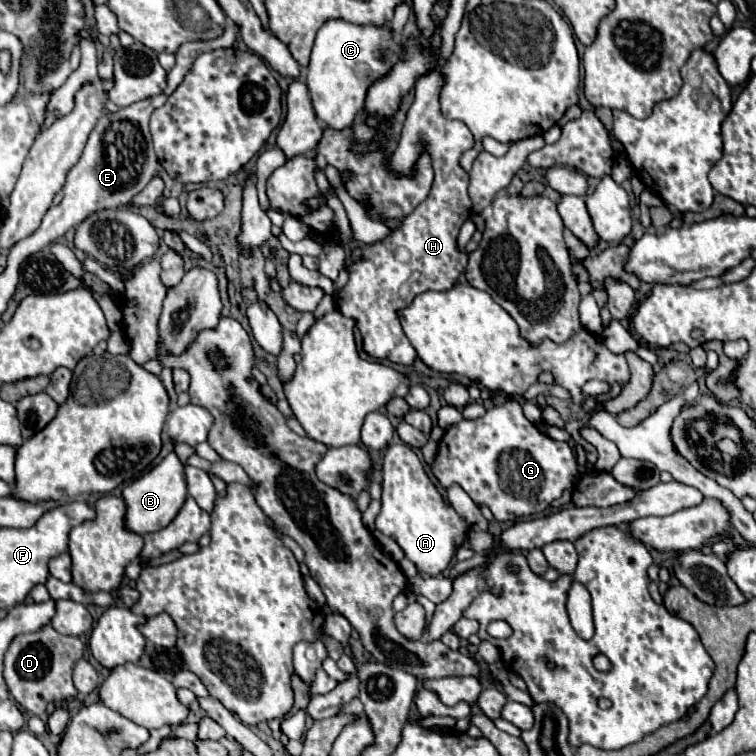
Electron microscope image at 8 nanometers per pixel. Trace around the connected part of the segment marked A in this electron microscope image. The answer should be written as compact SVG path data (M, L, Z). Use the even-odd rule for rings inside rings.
M388 446L382 462L382 474L382 510L376 518L376 528L396 540L406 558L412 560L420 572L430 576L444 572L466 538L466 520L444 502L442 494L424 472L420 458L410 446Z

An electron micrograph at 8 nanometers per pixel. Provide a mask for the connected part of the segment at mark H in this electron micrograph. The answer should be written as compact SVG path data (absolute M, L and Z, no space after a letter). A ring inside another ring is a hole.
M440 70L426 74L416 82L416 100L406 114L406 122L402 128L402 136L398 148L394 150L388 172L398 176L414 176L414 164L420 158L420 152L426 150L430 154L434 182L428 198L416 206L414 212L402 218L400 226L390 232L384 240L374 244L366 244L364 248L354 248L348 262L348 284L340 290L336 304L344 316L356 318L358 330L364 336L364 350L374 358L388 358L396 364L412 364L416 360L416 350L406 338L402 324L398 320L398 312L414 300L414 296L426 290L450 290L464 266L468 262L466 252L456 246L456 238L462 222L470 216L470 196L468 196L468 174L458 164L464 150L474 146L474 138L470 130L458 120L446 120L440 114L438 94L442 86ZM406 246L412 254L410 262L402 264L394 260L394 248Z

